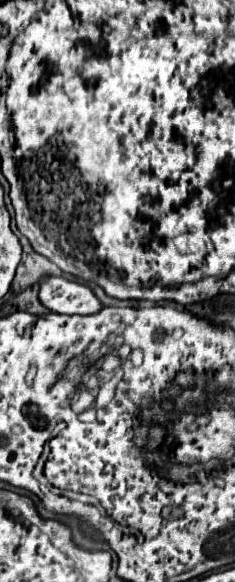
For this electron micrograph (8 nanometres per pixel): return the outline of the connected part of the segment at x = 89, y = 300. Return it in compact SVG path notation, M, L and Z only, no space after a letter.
M49 277L43 281L39 299L47 309L67 315L93 315L103 309L103 303L87 285L65 281L63 277Z

